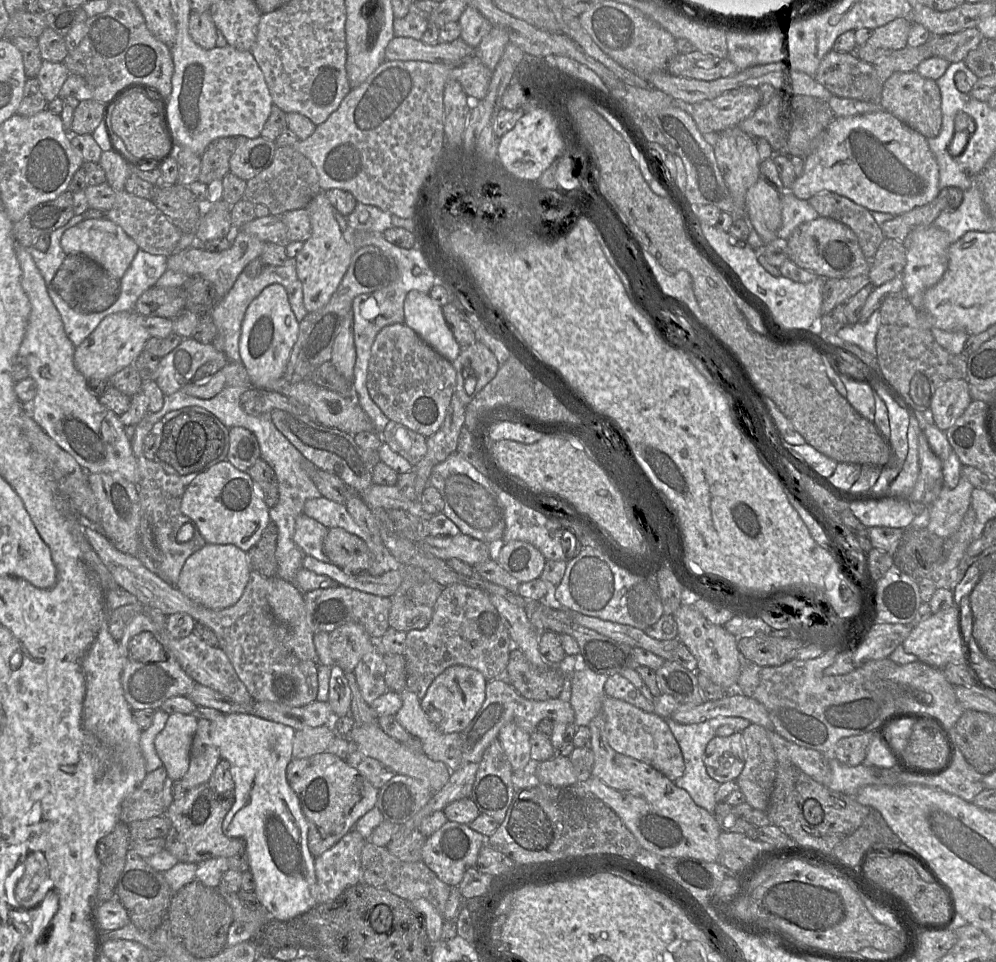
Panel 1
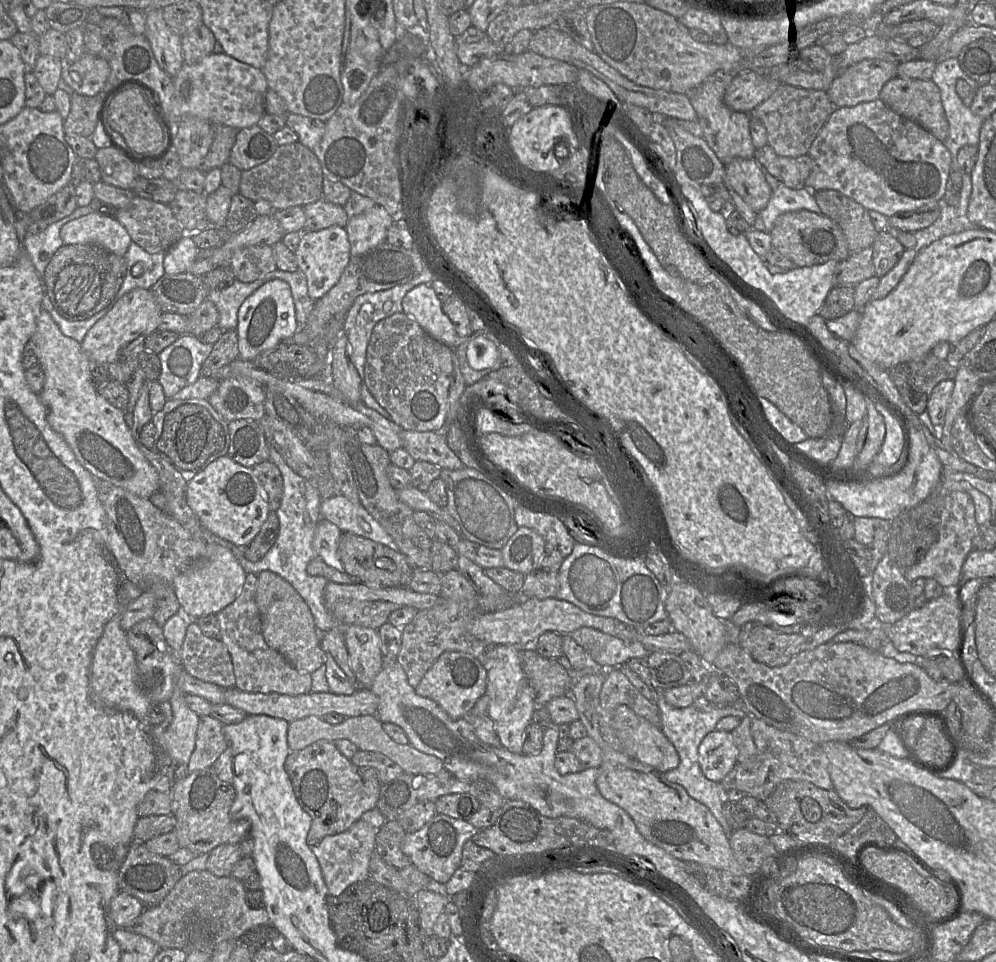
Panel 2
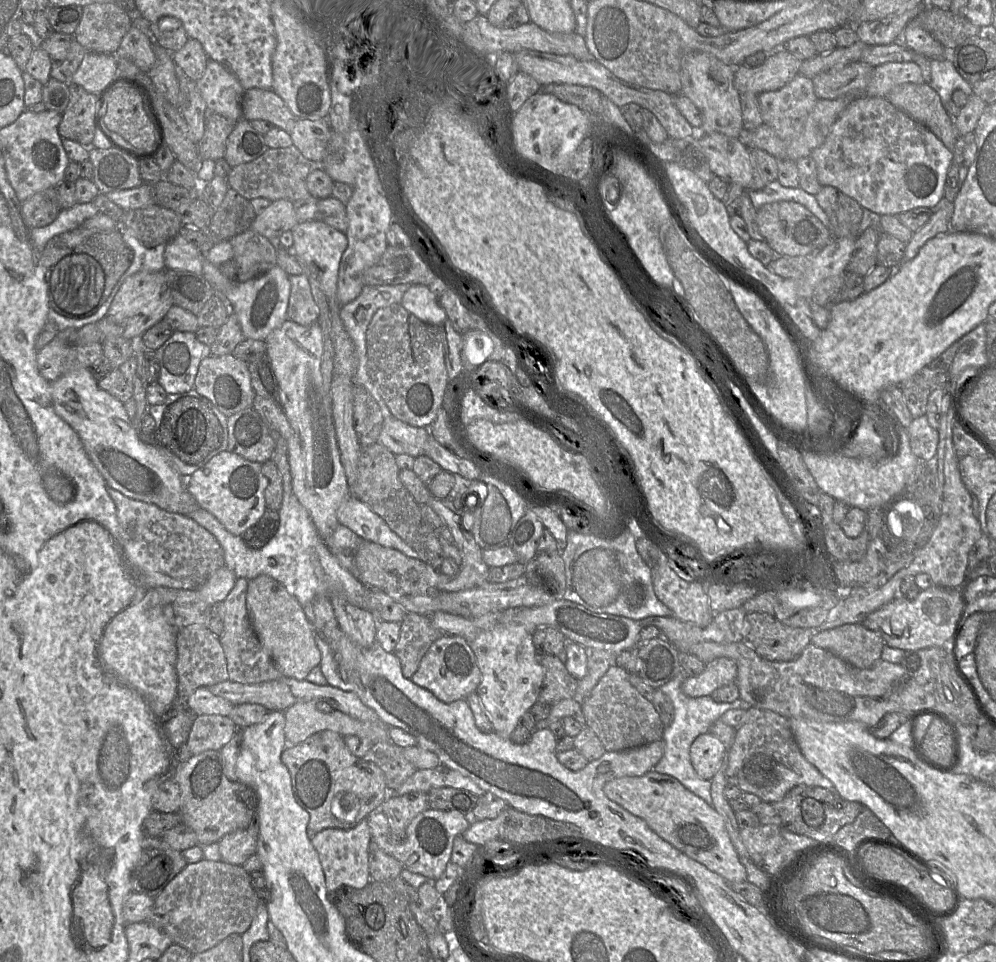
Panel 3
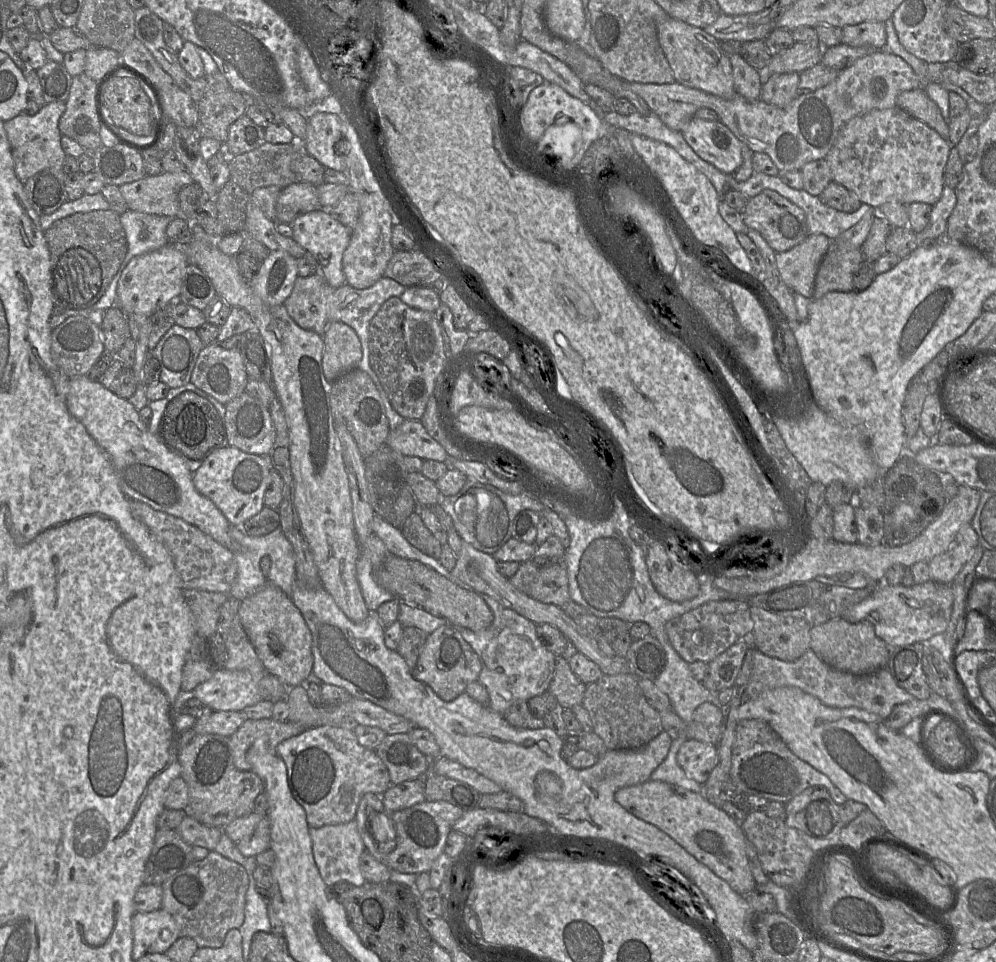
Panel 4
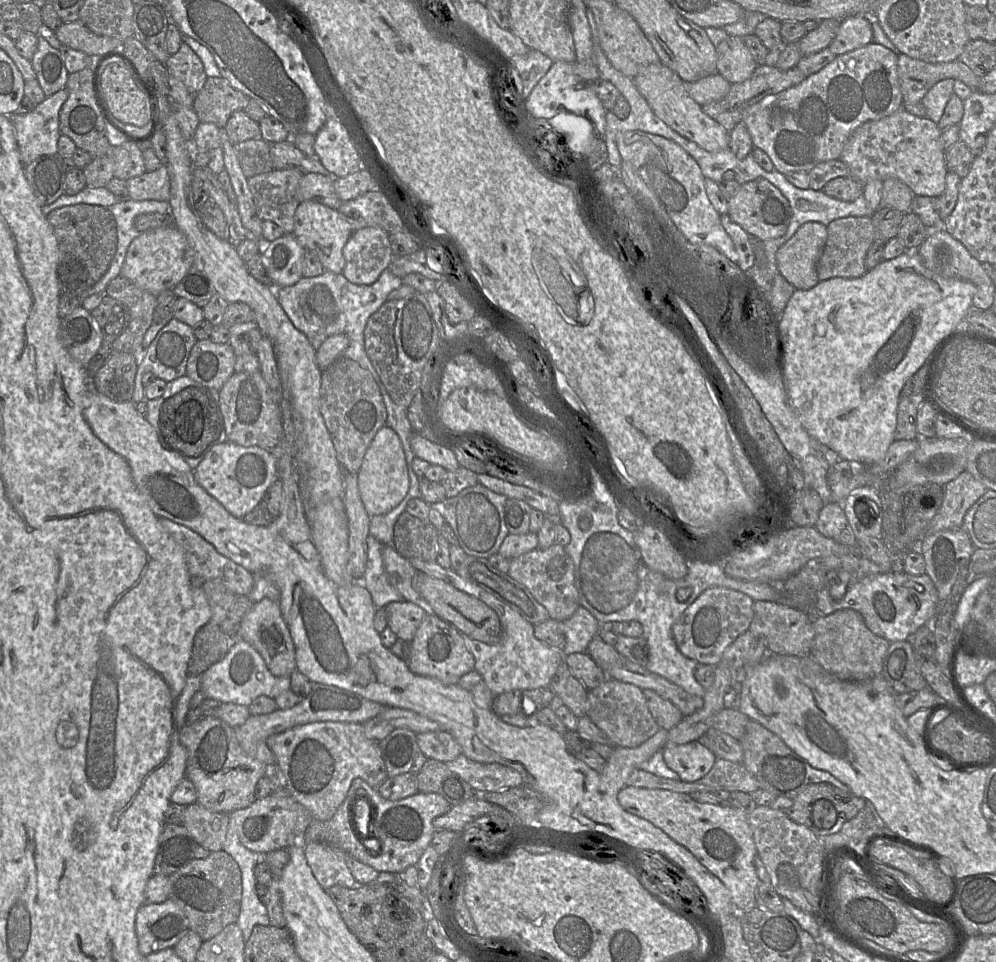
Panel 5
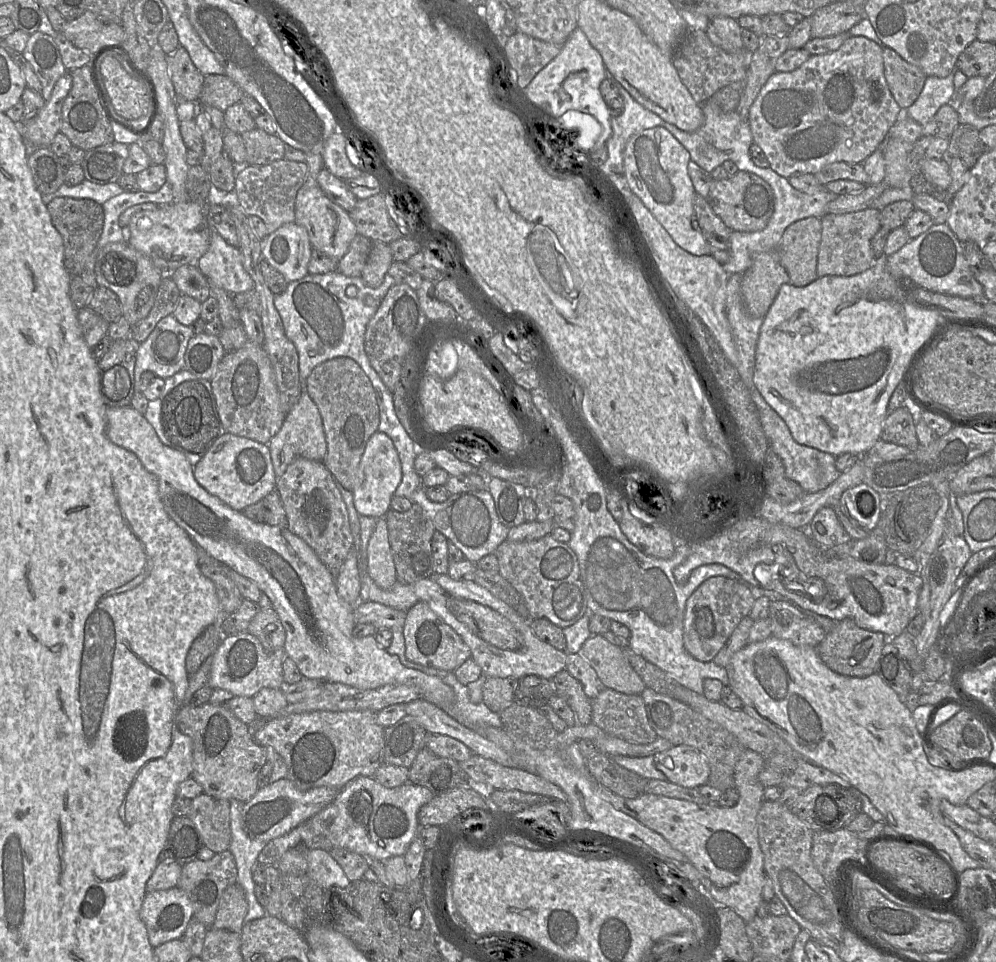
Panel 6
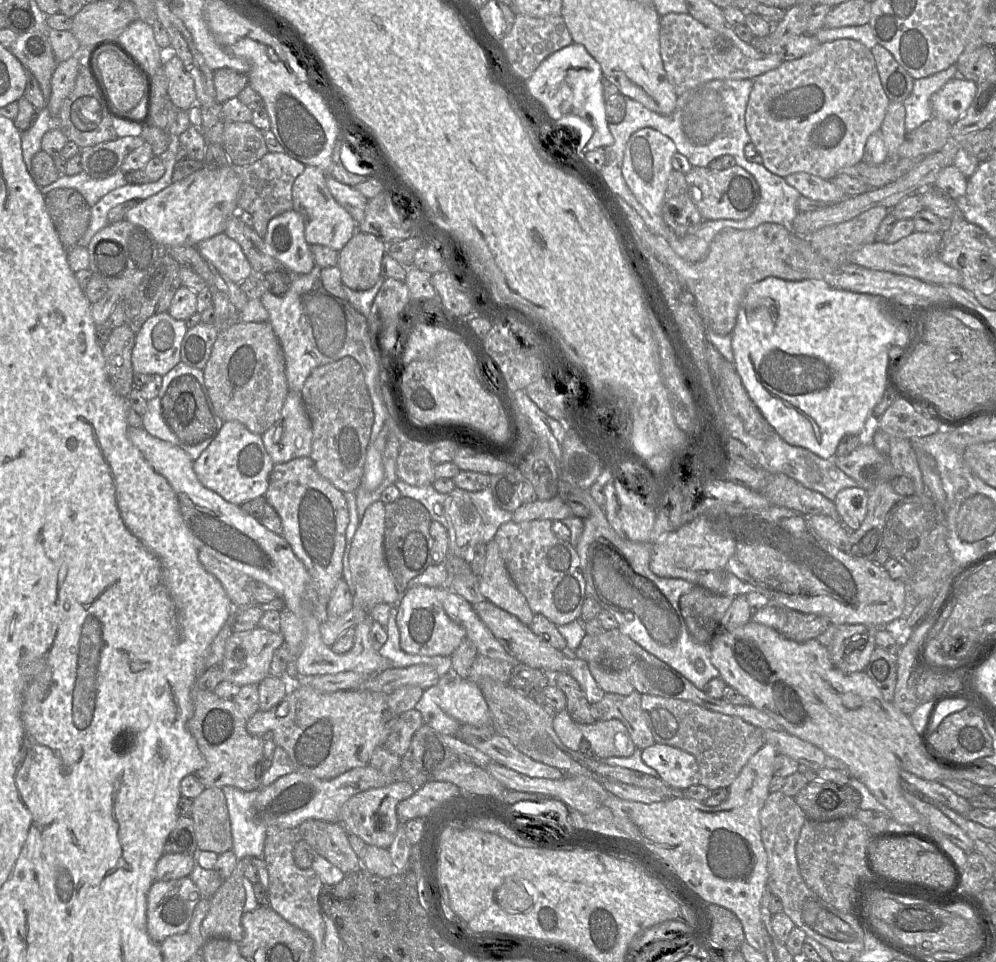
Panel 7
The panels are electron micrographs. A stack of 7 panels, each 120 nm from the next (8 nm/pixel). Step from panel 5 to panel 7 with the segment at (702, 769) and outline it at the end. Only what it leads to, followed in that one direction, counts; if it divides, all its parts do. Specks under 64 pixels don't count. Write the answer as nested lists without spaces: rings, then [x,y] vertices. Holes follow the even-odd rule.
[[[655,743],[641,751],[642,761],[658,773],[666,784],[684,790],[700,784],[696,758],[682,749]]]

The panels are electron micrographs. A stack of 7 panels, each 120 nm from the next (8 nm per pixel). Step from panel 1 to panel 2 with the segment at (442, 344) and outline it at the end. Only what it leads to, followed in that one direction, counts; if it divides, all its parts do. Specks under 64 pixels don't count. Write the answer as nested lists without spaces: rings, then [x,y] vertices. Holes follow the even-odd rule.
[[[420,284],[411,289],[402,300],[403,312],[414,319],[430,336],[448,347],[456,347],[459,343],[459,336],[456,333],[453,323],[443,311],[443,303],[437,297],[430,284]]]

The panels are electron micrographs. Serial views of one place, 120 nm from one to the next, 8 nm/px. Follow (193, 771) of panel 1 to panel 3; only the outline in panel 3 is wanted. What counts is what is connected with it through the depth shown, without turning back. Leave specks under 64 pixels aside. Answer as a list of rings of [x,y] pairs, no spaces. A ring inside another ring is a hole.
[[[217,714],[193,716],[187,745],[192,755],[207,750],[221,750],[237,731],[238,727],[229,716]]]

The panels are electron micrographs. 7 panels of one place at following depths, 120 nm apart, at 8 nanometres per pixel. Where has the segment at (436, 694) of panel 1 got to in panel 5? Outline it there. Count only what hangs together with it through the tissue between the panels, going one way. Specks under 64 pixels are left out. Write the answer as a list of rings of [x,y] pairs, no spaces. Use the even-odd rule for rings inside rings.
[[[427,614],[424,617],[410,641],[410,647],[408,667],[414,674],[433,677],[445,684],[458,684],[464,674],[474,670],[475,658],[466,647],[461,633],[435,614]]]

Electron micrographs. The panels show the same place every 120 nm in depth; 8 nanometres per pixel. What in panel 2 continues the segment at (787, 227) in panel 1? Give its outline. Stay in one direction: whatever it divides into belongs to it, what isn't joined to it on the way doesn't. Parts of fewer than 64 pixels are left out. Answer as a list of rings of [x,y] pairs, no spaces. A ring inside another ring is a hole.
[[[784,185],[772,192],[767,206],[757,213],[765,226],[765,232],[770,233],[779,216],[787,212],[808,210],[817,215],[822,215],[814,193],[801,185],[797,189],[790,189]]]

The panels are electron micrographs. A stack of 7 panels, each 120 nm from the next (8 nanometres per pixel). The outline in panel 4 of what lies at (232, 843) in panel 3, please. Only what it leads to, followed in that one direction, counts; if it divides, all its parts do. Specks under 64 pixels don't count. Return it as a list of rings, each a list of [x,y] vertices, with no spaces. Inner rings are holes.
[[[252,812],[236,818],[223,828],[223,832],[245,857],[270,849],[271,828],[267,815]]]

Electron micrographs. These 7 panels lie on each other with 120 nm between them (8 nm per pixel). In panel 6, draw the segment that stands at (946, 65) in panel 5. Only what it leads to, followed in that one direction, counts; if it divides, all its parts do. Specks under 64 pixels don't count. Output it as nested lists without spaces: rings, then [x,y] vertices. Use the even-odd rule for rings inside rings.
[[[882,46],[884,72],[889,90],[902,109],[910,107],[921,94],[927,75],[904,60],[895,50]]]

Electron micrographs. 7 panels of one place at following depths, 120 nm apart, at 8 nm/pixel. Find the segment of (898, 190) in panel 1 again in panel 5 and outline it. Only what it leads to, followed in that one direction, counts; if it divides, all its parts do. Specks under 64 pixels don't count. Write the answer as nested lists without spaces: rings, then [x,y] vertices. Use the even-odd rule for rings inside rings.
[[[903,108],[879,120],[866,122],[856,129],[841,153],[851,177],[862,184],[892,177],[906,184],[914,196],[939,197],[946,188],[945,149],[942,130],[927,117],[918,117]]]

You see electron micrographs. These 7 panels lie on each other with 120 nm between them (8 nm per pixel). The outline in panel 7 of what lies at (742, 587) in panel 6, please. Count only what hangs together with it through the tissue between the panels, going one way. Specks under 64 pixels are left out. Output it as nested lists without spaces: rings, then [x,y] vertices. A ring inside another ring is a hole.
[[[696,585],[680,599],[680,607],[687,628],[696,642],[710,644],[722,628],[722,620],[735,596],[719,594]]]

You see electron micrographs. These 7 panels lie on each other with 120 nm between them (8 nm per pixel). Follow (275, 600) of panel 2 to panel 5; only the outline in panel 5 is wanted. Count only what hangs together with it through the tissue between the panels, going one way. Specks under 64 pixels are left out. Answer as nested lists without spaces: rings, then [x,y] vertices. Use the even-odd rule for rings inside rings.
[[[263,598],[259,602],[252,603],[241,620],[238,636],[259,652],[274,676],[290,677],[297,669],[294,642],[282,616],[279,601]]]

